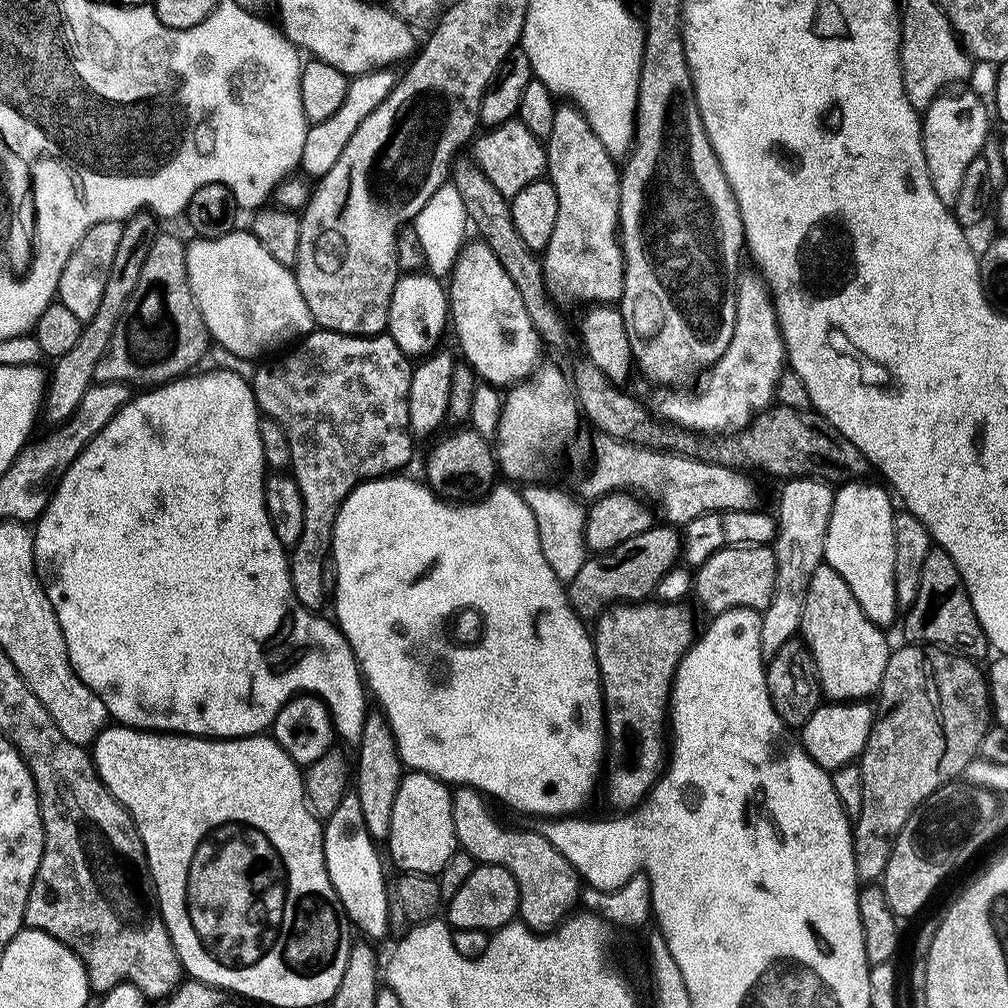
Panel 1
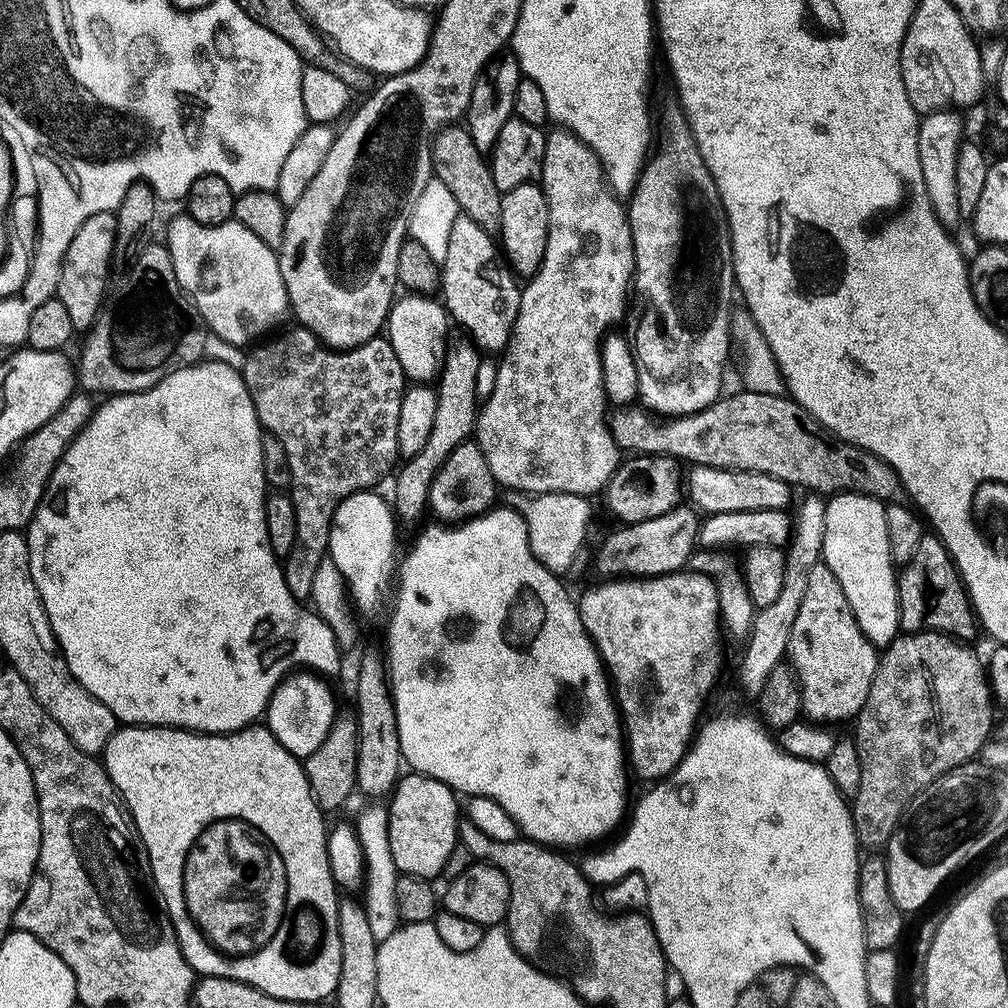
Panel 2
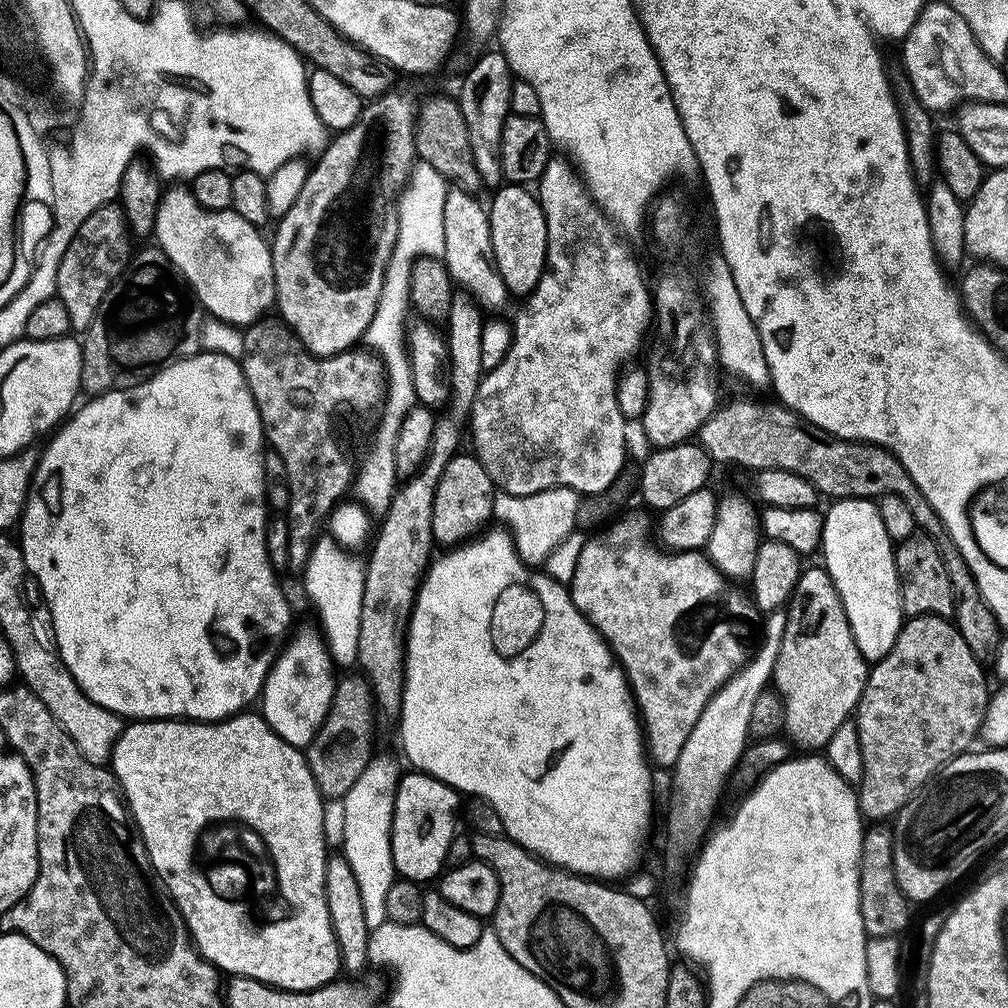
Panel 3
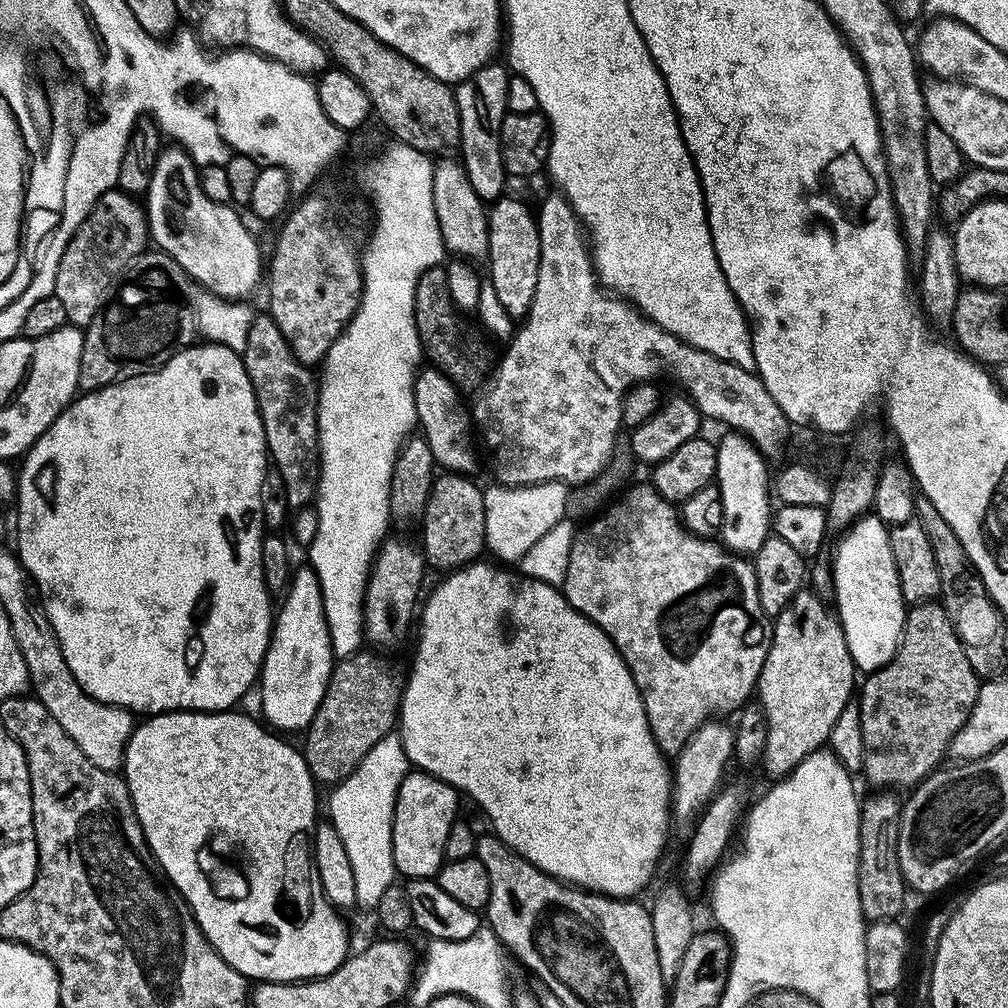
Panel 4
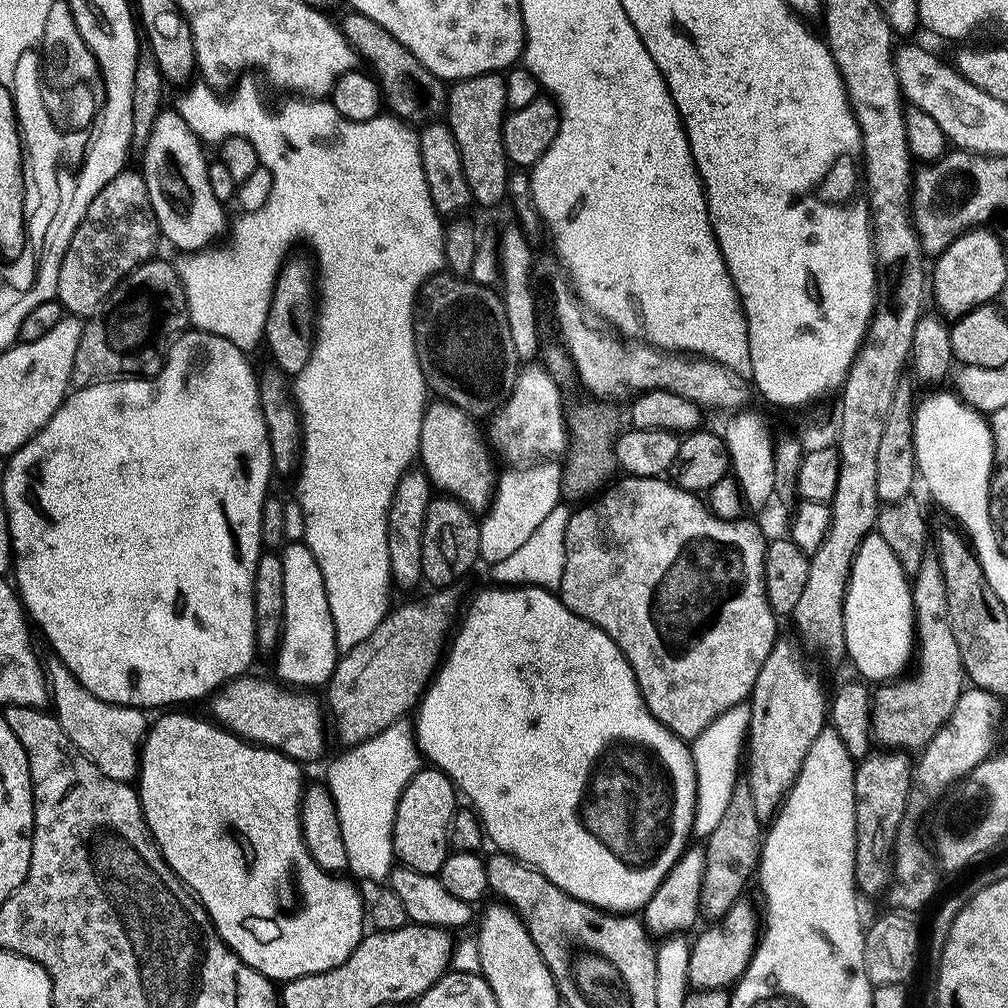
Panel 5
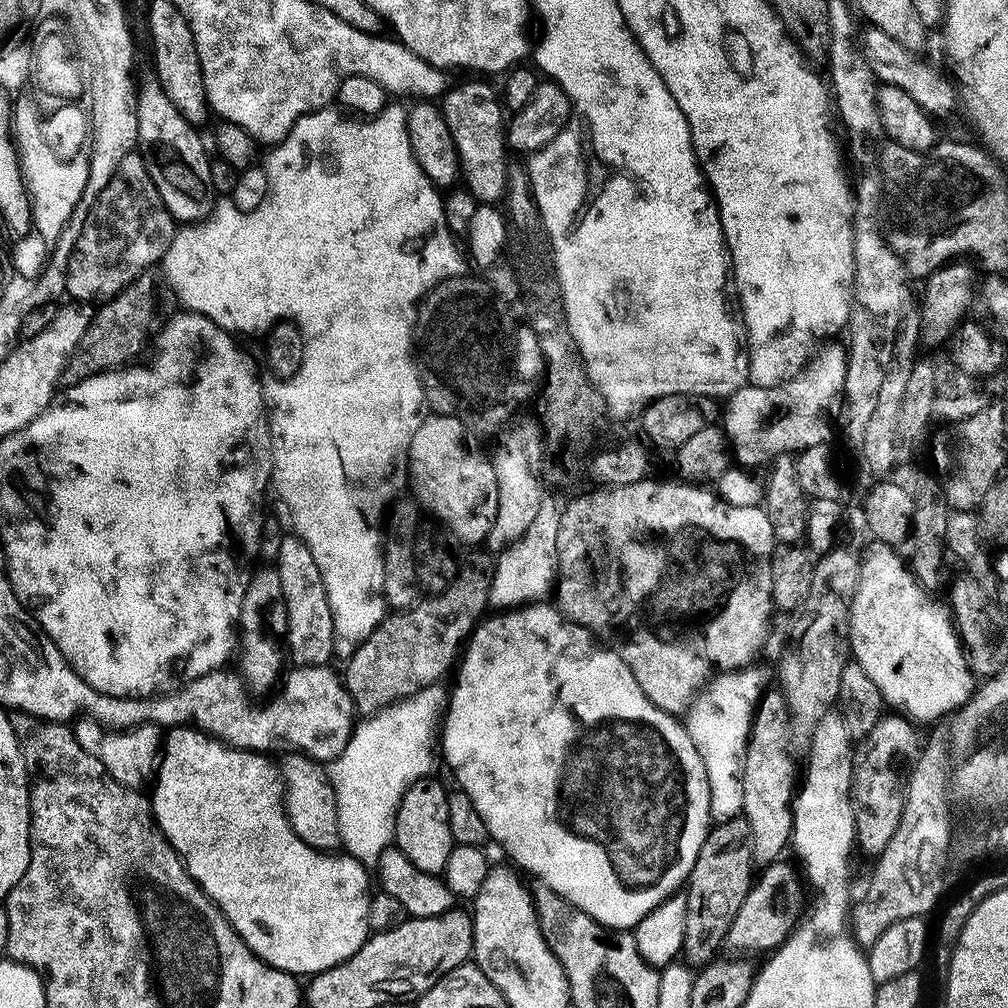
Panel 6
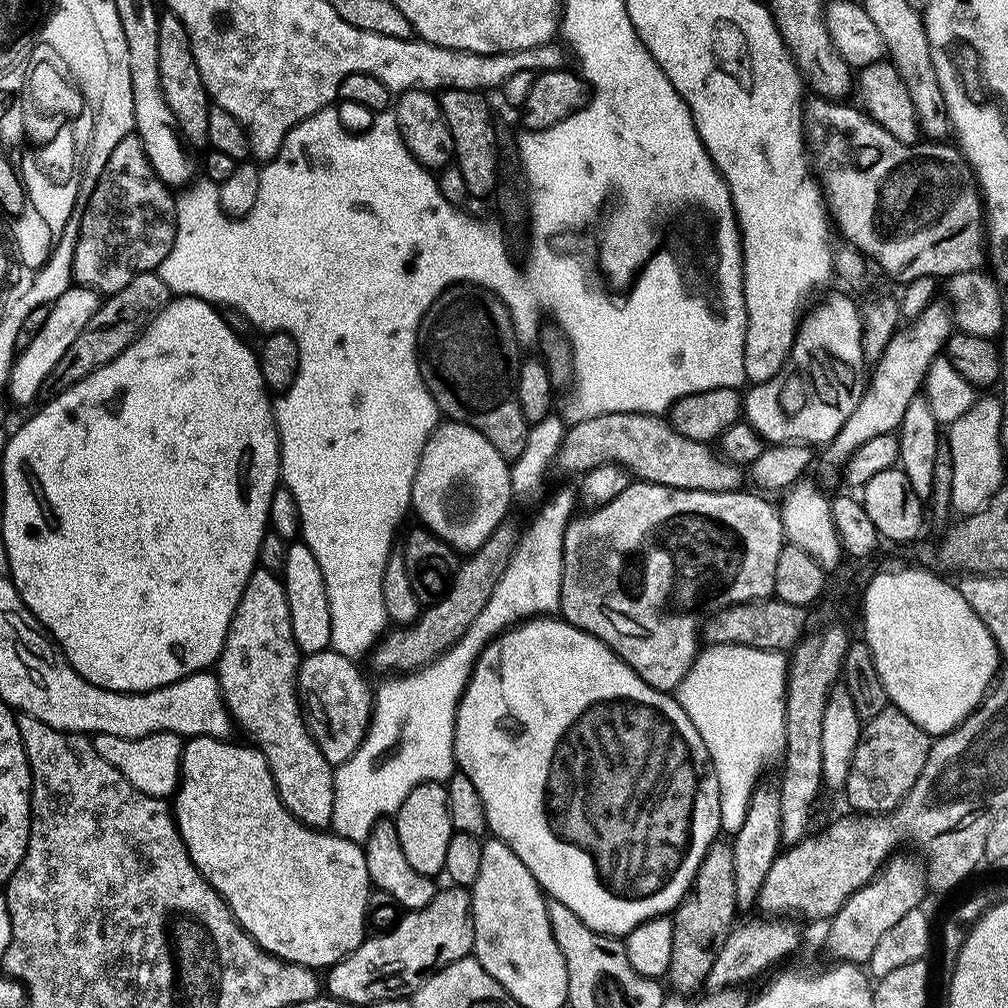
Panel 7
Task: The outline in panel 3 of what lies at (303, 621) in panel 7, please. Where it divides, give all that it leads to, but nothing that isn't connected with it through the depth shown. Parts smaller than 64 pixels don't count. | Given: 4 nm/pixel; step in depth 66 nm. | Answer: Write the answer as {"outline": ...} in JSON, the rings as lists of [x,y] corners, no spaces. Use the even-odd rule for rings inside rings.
{"outline":[[[319,631],[298,632],[287,641],[268,675],[262,697],[262,715],[278,738],[290,742],[290,746],[306,750],[330,714],[330,706],[336,697],[338,672],[324,636]]]}

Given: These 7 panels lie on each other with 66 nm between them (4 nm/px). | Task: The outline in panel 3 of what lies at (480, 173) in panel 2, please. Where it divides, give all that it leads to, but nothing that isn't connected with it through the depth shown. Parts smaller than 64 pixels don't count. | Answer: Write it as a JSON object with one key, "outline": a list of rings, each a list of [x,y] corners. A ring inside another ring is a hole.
{"outline":[[[440,96],[437,100],[430,101],[425,108],[423,105],[419,109],[416,121],[416,152],[419,159],[434,166],[434,170],[438,170],[438,174],[449,185],[473,194],[484,188],[478,166],[474,166],[474,150],[470,150],[470,130],[466,130],[466,118],[455,99],[447,100]]]}

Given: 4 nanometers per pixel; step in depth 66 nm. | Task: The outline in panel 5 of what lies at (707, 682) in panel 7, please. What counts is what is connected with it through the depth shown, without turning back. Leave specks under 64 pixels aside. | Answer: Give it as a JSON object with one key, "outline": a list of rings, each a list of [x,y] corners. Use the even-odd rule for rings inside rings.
{"outline":[[[733,710],[720,715],[703,734],[691,745],[692,757],[696,763],[696,773],[700,783],[696,817],[693,833],[697,837],[707,838],[718,830],[726,810],[730,810],[730,802],[734,798],[734,790],[742,780],[742,761],[746,756],[748,740],[748,724],[752,721],[751,711]]]}

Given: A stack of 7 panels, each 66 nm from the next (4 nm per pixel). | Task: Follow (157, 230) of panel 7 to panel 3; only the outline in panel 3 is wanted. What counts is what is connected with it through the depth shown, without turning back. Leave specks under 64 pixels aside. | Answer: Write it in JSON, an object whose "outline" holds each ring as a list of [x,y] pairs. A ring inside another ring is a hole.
{"outline":[[[119,203],[103,204],[90,218],[86,218],[70,250],[58,266],[58,286],[56,296],[66,302],[66,311],[70,313],[73,329],[80,334],[87,333],[96,320],[96,313],[101,311],[104,299],[116,287],[117,280],[123,277],[134,255],[134,237],[129,232],[127,214]]]}

